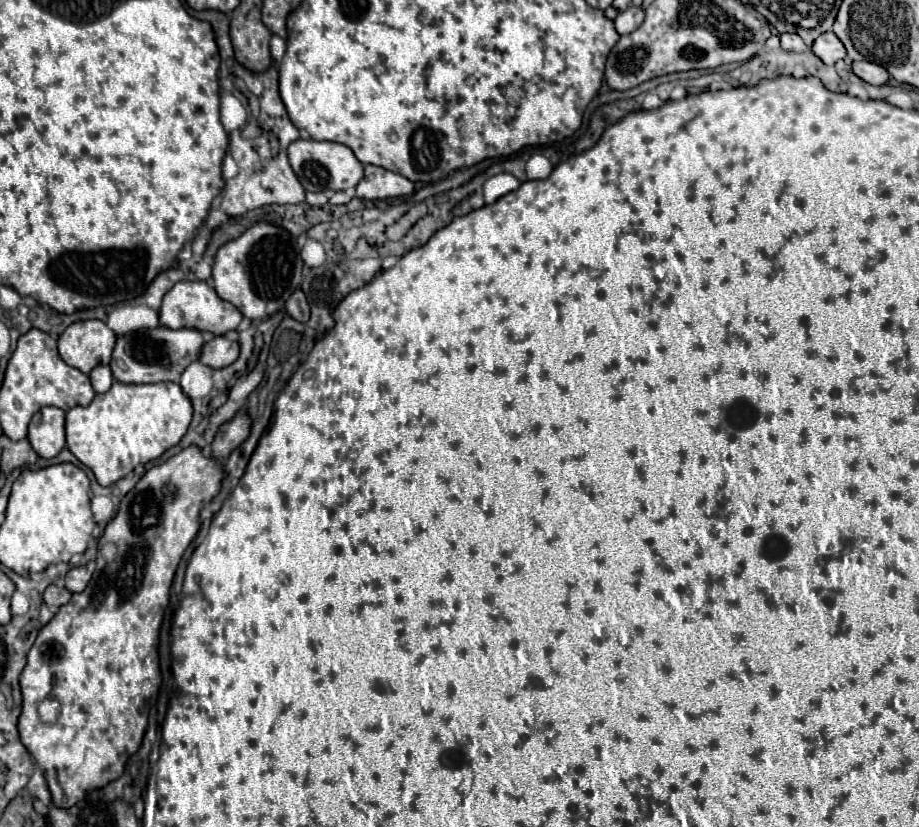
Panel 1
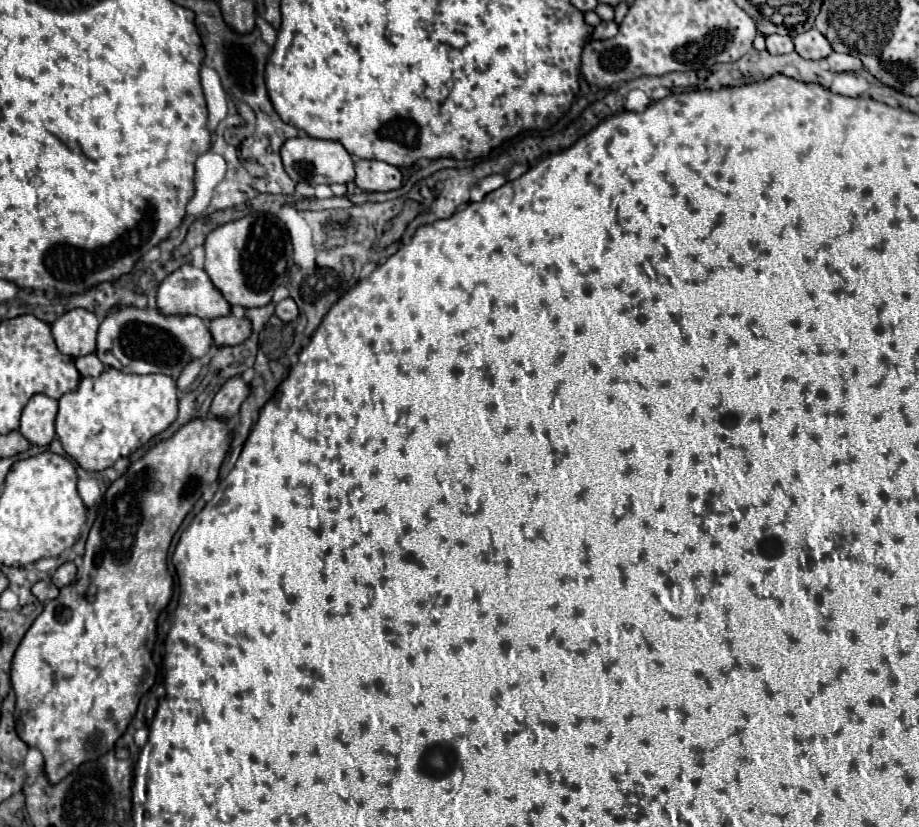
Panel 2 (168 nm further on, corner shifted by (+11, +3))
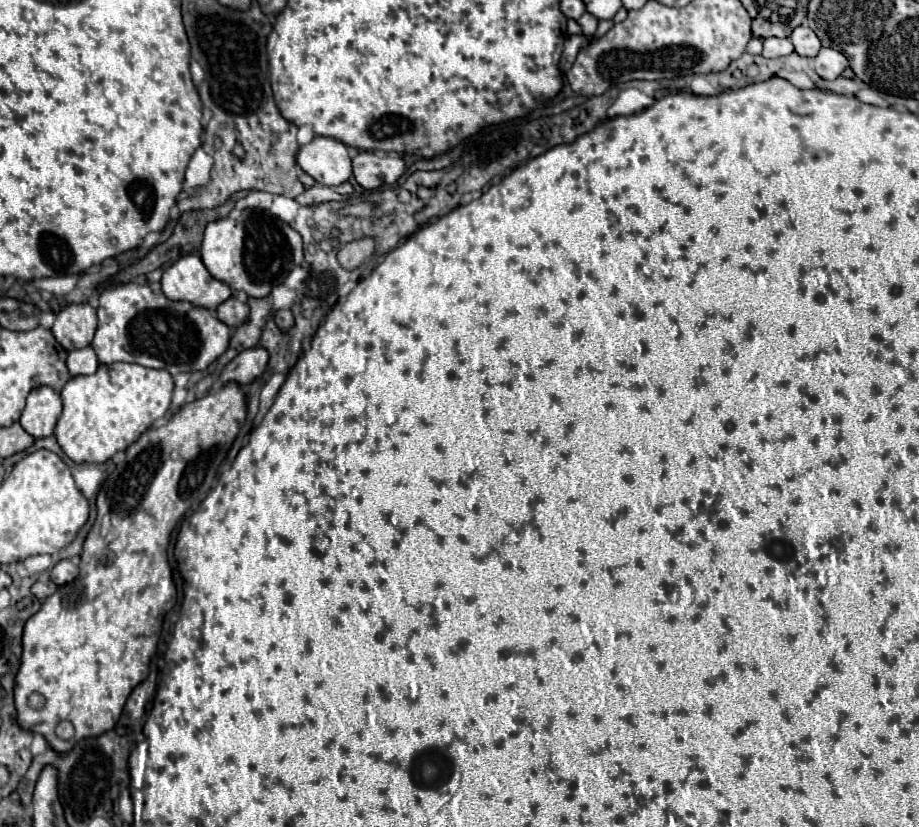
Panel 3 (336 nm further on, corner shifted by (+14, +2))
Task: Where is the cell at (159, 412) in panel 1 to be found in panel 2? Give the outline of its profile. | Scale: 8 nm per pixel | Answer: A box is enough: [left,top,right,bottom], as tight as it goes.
[55,368,178,470]

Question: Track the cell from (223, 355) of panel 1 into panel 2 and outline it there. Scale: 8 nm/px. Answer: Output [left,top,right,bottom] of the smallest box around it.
[208,314,252,346]

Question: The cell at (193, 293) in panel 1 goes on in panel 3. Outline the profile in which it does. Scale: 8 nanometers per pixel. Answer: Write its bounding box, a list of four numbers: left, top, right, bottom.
[161,255,233,309]

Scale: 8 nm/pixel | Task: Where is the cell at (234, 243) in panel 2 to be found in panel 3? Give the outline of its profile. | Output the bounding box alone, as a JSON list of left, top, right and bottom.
[201,209,303,297]

